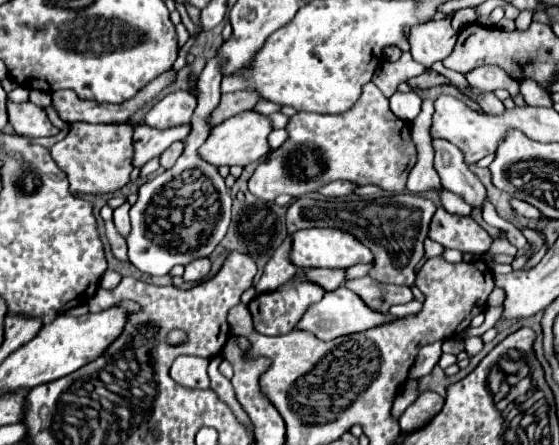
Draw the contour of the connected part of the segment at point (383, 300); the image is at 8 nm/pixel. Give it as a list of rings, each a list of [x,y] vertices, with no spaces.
[[[371,277],[349,279],[345,283],[345,287],[351,289],[353,293],[357,293],[363,299],[363,303],[367,303],[371,309],[377,309],[379,313],[389,313],[391,305],[407,303],[413,299],[413,293],[409,287],[379,283]]]

